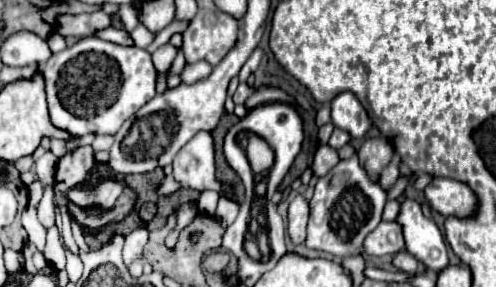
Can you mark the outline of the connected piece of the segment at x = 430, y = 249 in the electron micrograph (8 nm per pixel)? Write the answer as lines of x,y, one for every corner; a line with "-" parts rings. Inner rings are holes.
405,199
401,203
399,215
395,219
403,227
405,249
421,261
429,271
443,271
449,265
447,245
443,235
433,219
427,219
421,213
421,205
413,199

